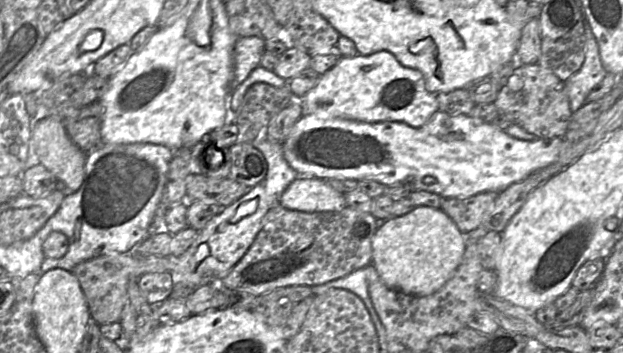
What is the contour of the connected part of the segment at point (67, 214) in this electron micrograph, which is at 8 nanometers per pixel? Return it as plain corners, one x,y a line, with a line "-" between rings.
131,143
101,144
88,152
81,187
75,192
69,192
65,184
58,181
56,190
63,192
65,198
56,213
44,225
44,228
48,228
45,231
45,239
53,231
62,232
68,238
68,250
59,259
45,258
39,274
55,268
72,271
80,262
95,257
126,253
134,250
141,241
149,236
149,227
153,222
167,182
169,164
174,151
162,144

